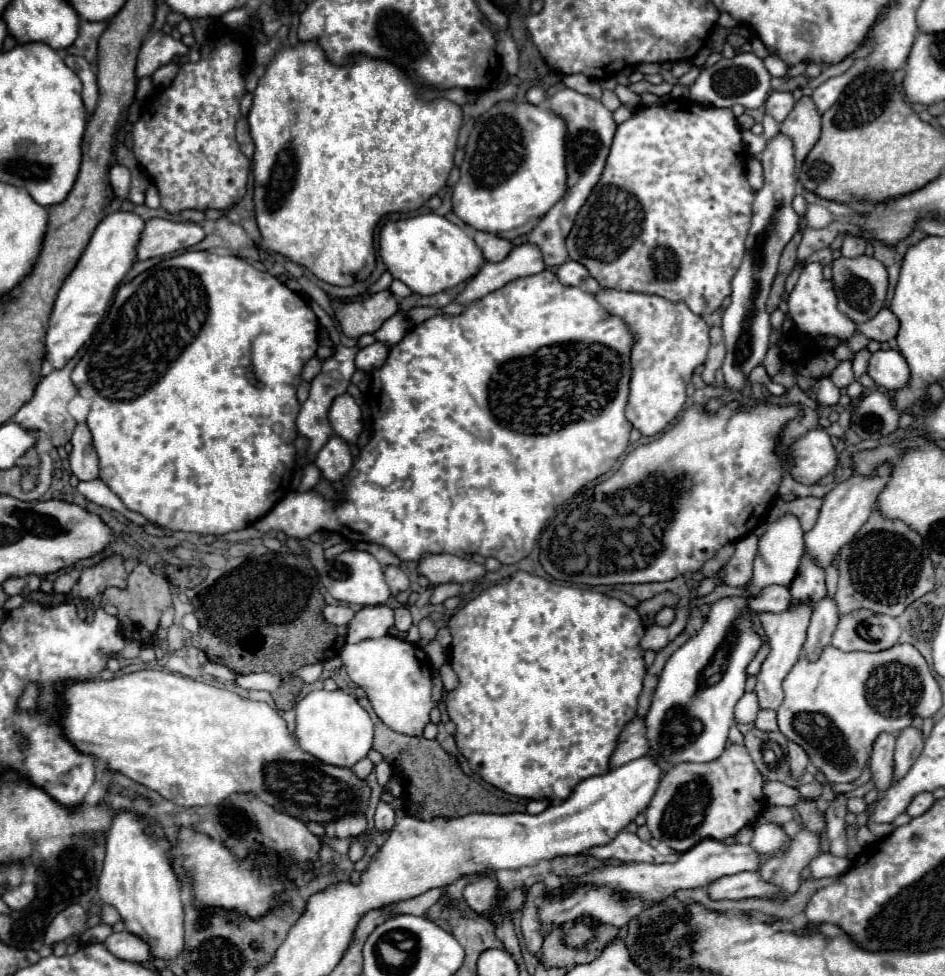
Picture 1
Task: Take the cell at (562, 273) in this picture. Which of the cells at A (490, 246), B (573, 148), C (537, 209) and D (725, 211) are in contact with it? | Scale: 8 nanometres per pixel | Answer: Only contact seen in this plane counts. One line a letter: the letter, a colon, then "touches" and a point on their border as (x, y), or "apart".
A: apart
B: touches (560, 264)
C: apart
D: touches (582, 265)

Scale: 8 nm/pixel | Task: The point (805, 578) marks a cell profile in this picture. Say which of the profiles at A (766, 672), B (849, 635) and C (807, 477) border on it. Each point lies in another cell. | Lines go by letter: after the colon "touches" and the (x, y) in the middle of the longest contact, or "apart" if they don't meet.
A: touches (800, 599)
B: apart
C: apart

